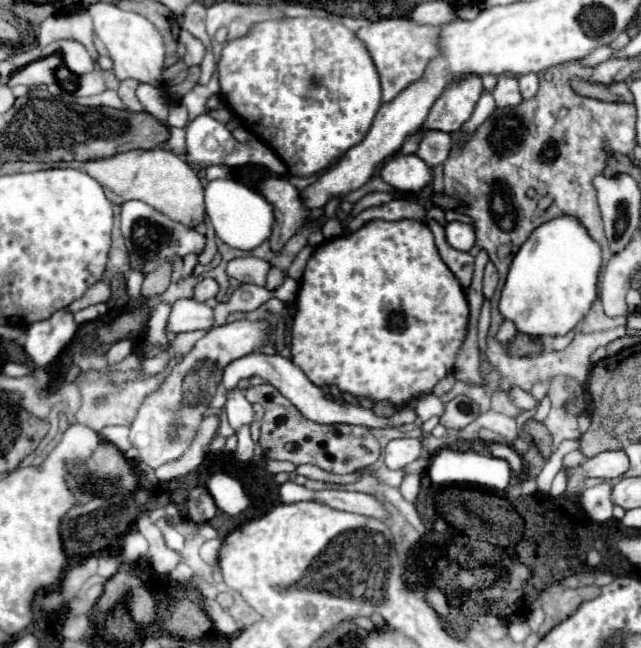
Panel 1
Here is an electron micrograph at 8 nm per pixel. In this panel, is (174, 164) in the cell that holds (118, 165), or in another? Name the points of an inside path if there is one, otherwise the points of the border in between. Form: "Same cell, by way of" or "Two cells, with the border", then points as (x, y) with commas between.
Same cell, by way of (147, 168)

